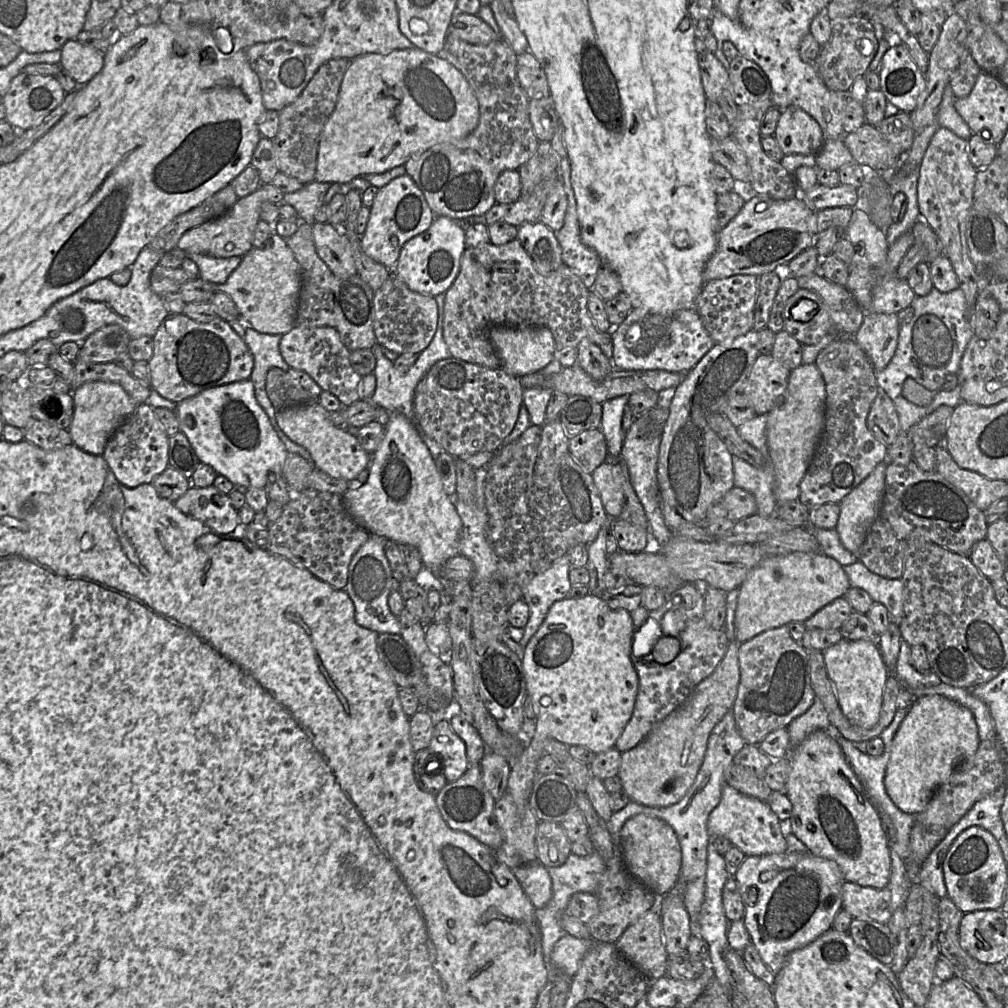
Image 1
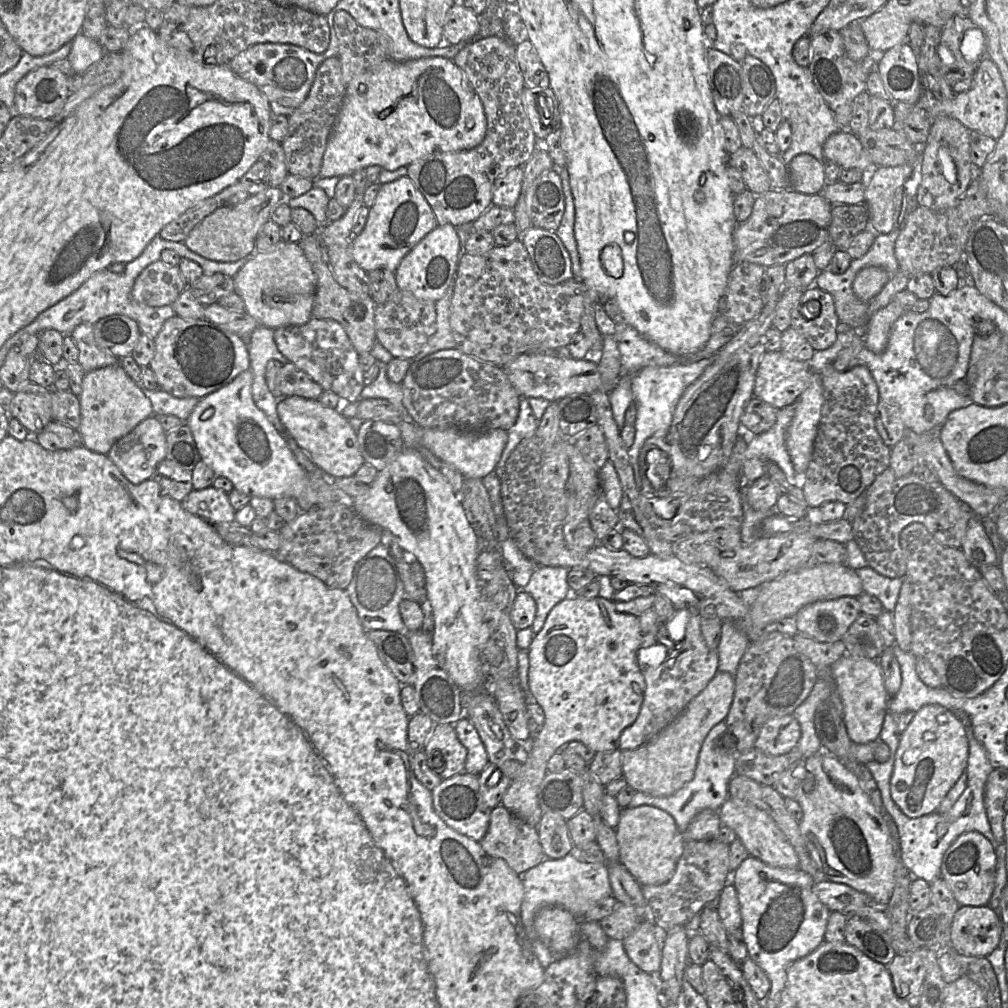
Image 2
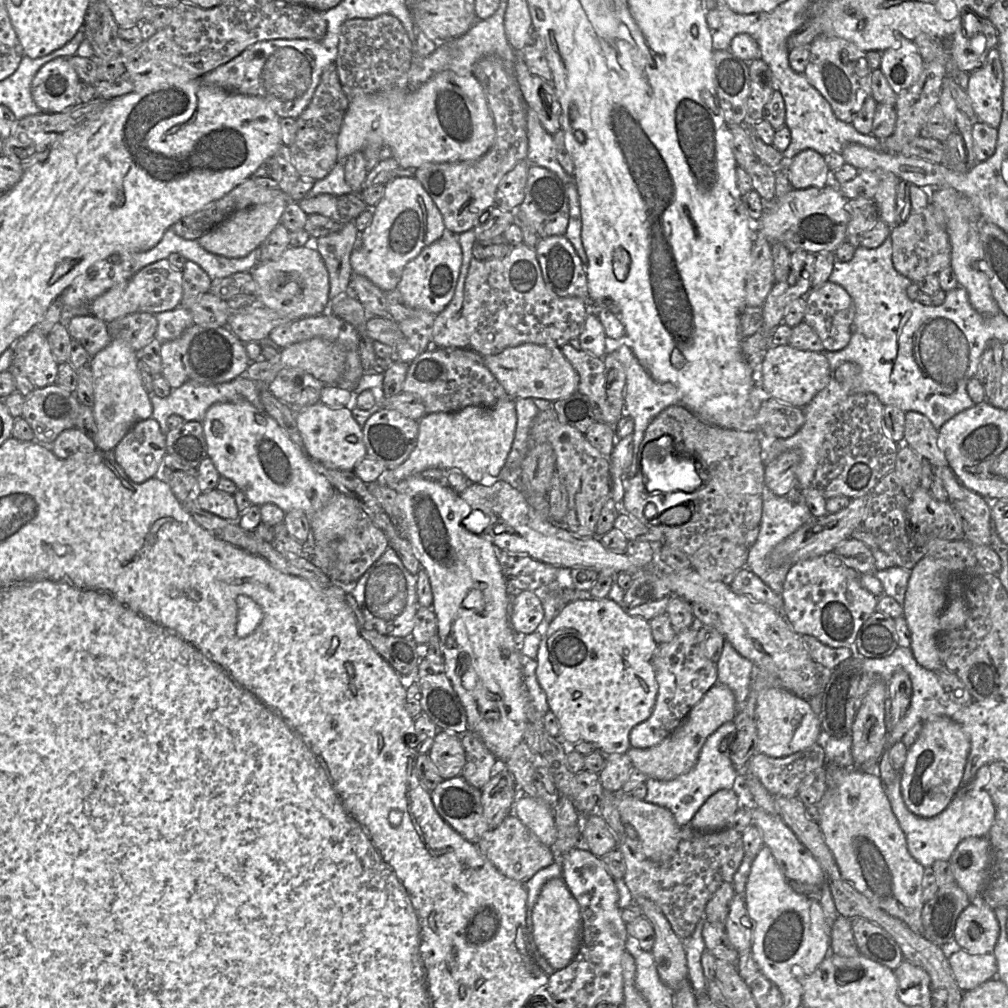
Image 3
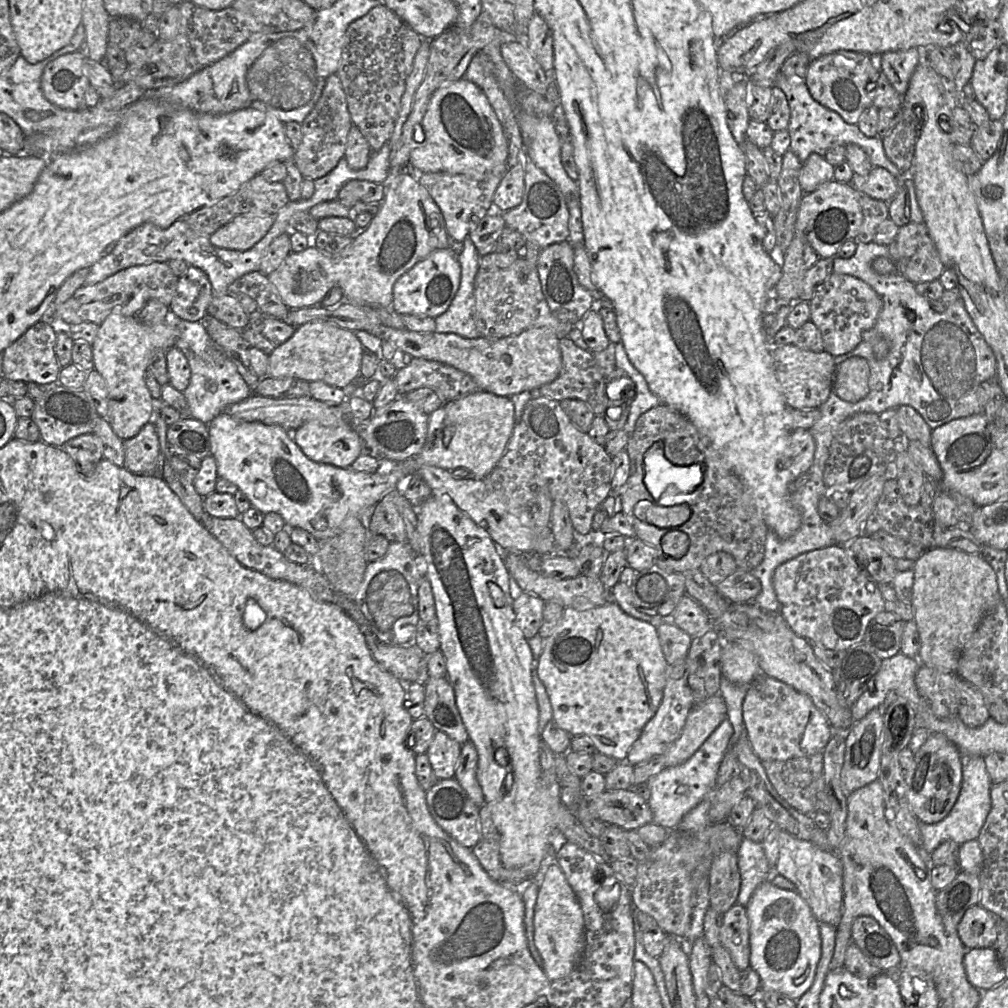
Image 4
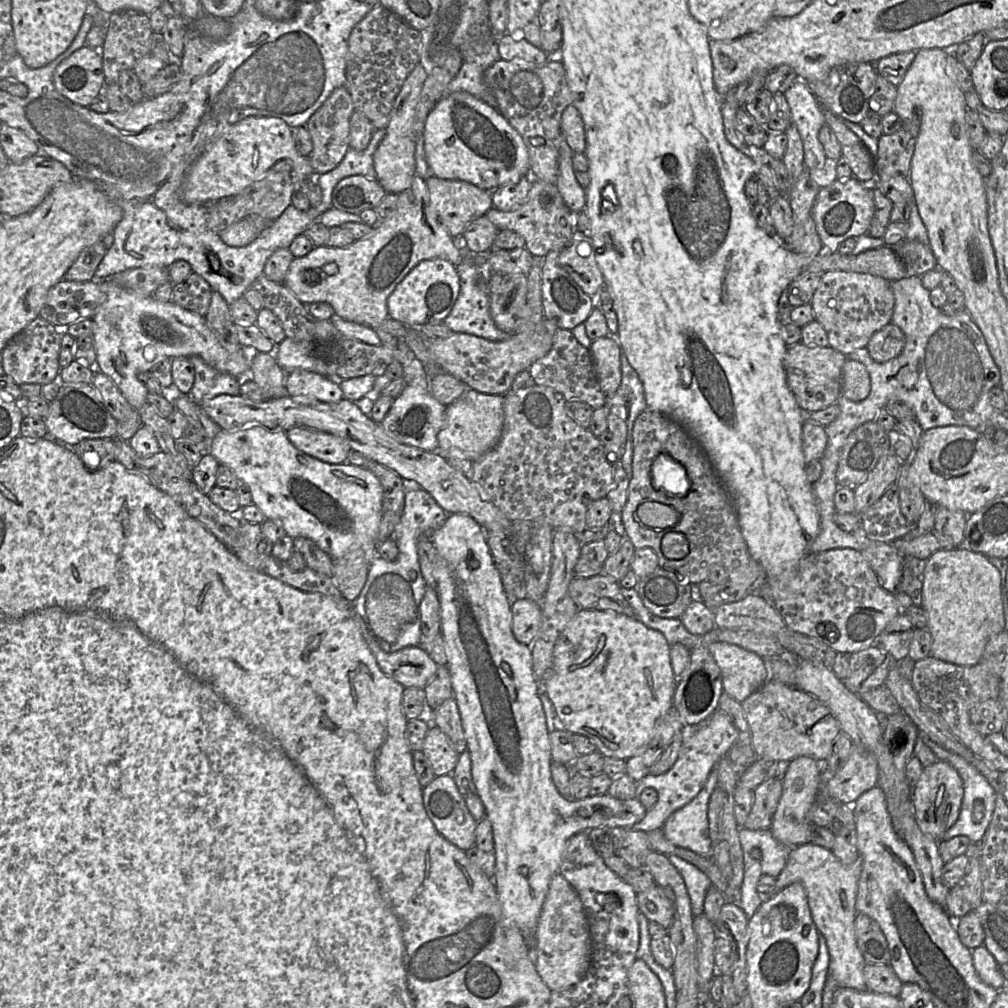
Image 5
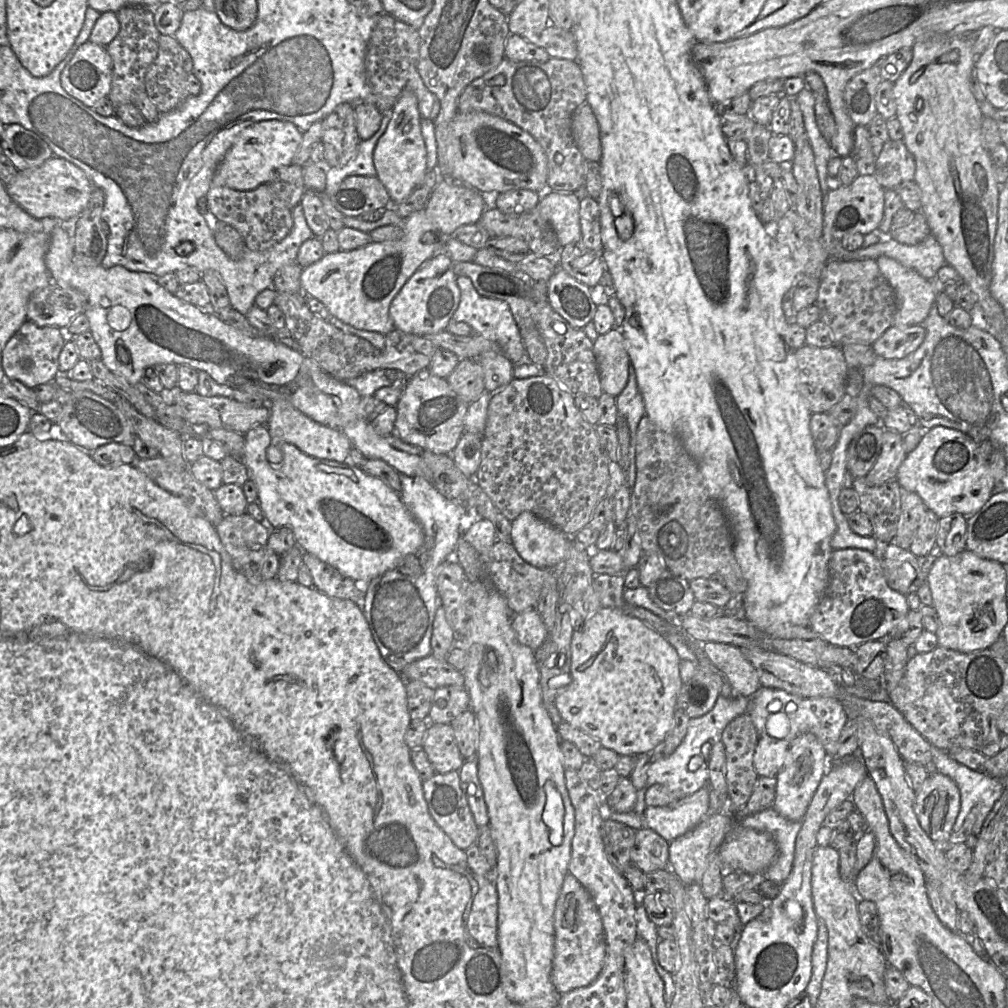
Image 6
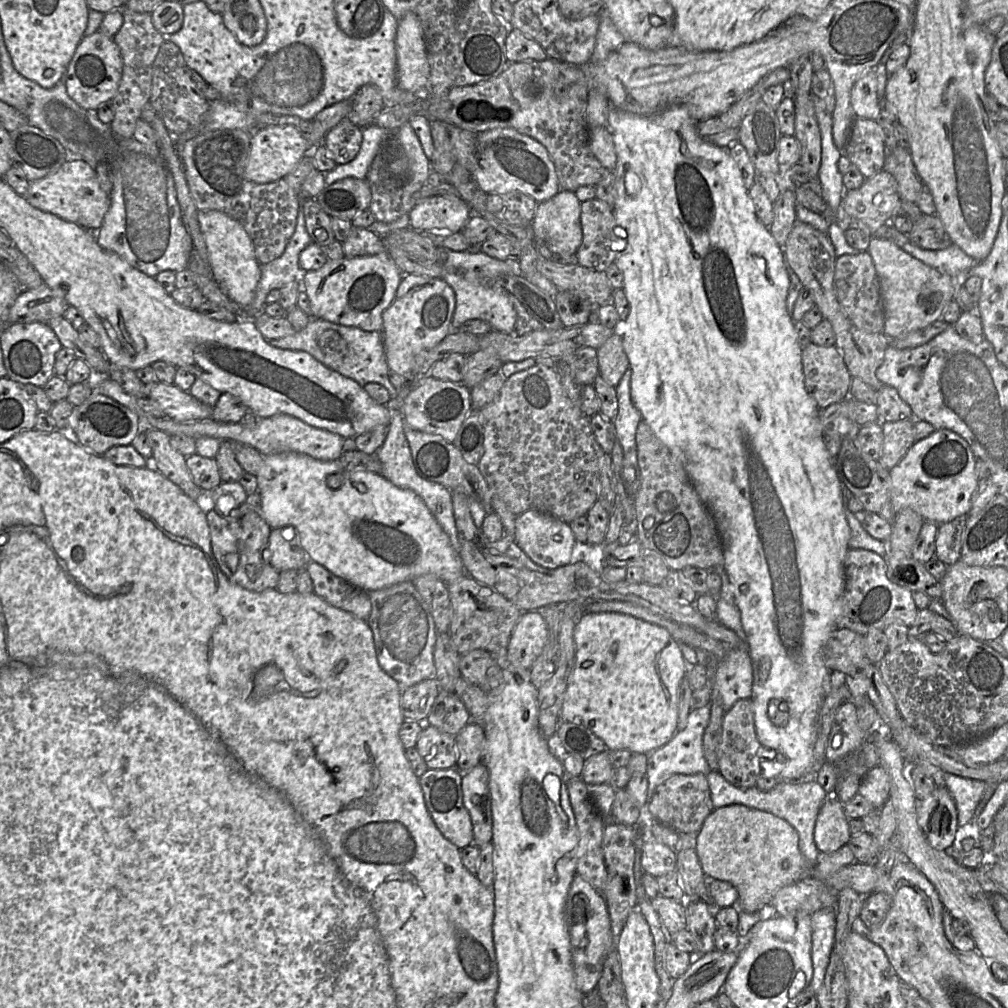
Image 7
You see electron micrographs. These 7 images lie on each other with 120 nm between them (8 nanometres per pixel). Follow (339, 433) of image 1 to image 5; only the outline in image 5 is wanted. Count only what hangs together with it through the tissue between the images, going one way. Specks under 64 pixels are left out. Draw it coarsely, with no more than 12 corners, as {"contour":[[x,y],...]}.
{"contour":[[313,428],[285,433],[296,449],[328,464],[352,451],[342,438]]}

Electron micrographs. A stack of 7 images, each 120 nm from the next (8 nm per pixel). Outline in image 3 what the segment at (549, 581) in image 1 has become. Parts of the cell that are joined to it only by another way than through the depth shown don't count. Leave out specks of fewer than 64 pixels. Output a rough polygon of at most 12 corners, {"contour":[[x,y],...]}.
{"contour":[[553,582],[534,591],[545,617],[537,629],[546,634],[551,622],[566,604],[590,598],[588,592],[572,591]]}

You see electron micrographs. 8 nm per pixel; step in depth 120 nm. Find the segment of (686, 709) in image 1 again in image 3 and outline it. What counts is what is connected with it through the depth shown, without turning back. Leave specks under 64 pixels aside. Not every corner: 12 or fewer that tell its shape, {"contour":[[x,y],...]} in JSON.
{"contour":[[716,683],[660,744],[627,755],[670,781],[697,763],[707,738],[732,721],[733,691]]}

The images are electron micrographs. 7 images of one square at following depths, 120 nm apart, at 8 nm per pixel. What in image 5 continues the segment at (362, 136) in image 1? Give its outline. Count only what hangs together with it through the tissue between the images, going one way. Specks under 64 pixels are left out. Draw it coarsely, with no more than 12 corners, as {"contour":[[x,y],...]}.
{"contour":[[467,92],[429,113],[432,176],[490,192],[530,174],[528,149]]}

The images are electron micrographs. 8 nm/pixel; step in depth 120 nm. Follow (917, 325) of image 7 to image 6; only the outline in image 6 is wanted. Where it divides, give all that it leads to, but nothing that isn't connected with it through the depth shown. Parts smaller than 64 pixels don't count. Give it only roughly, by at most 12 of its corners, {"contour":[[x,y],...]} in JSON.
{"contour":[[892,258],[875,261],[895,292],[893,325],[921,324],[943,287]]}

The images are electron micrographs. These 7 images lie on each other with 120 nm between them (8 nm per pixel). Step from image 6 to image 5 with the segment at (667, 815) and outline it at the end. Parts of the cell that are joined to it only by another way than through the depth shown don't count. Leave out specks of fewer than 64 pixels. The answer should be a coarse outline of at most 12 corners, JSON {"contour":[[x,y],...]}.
{"contour":[[714,767],[700,793],[667,819],[670,843],[711,857],[708,805]]}

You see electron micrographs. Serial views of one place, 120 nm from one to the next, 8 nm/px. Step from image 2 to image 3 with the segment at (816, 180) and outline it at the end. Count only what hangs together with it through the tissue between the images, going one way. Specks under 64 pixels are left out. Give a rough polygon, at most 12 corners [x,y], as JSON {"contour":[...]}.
{"contour":[[807,149],[788,160],[794,189],[823,188],[832,172]]}

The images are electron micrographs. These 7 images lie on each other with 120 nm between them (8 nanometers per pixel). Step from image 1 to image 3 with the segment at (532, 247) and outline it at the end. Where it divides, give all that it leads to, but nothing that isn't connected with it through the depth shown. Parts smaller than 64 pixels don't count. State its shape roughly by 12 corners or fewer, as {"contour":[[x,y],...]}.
{"contour":[[564,235],[535,252],[553,293],[589,298],[585,267]]}

